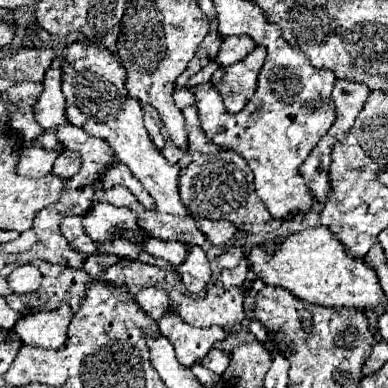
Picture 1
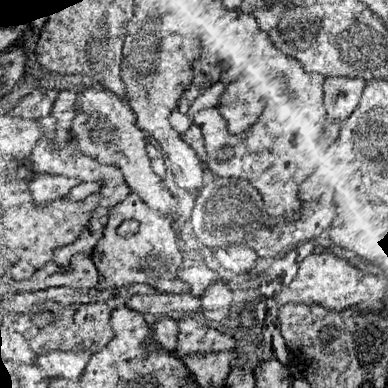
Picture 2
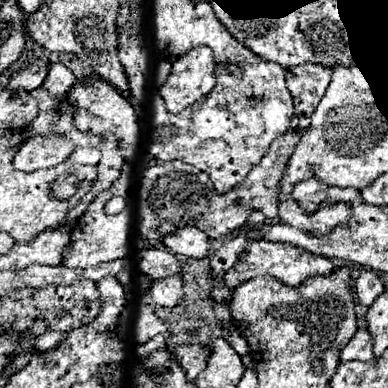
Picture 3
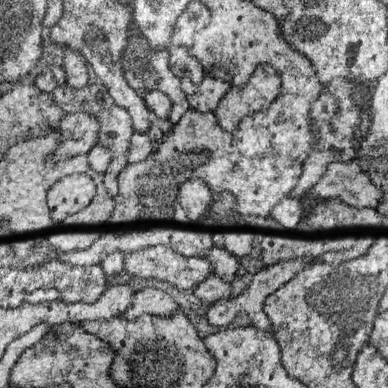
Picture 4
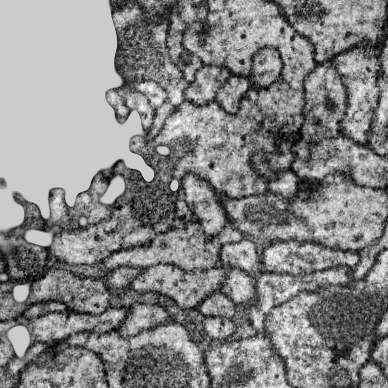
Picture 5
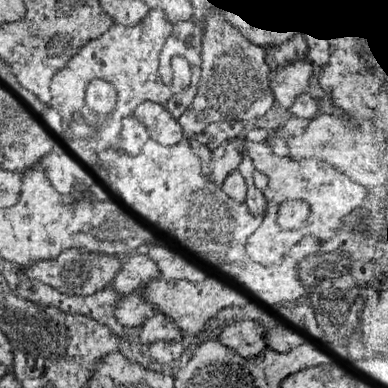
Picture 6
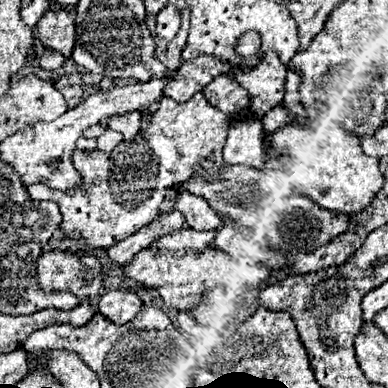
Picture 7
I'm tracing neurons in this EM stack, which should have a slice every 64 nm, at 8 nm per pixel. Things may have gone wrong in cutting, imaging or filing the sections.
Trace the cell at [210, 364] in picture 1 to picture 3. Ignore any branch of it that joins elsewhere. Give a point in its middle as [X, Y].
[193, 358]

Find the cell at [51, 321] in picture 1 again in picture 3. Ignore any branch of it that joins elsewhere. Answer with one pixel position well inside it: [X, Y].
[51, 339]

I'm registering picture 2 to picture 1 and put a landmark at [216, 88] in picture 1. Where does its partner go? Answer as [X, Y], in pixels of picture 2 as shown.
[220, 111]

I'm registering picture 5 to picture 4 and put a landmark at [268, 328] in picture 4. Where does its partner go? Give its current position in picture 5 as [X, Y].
[269, 339]

